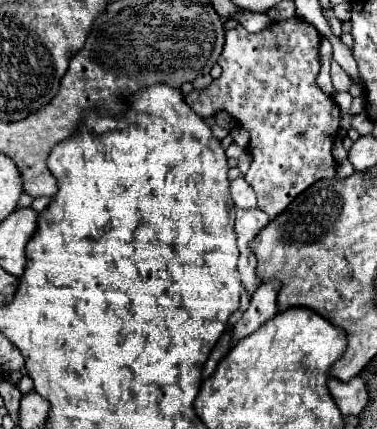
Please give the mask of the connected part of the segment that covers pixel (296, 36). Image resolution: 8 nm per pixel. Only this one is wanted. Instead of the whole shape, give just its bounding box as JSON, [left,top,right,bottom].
[185,17,341,219]

